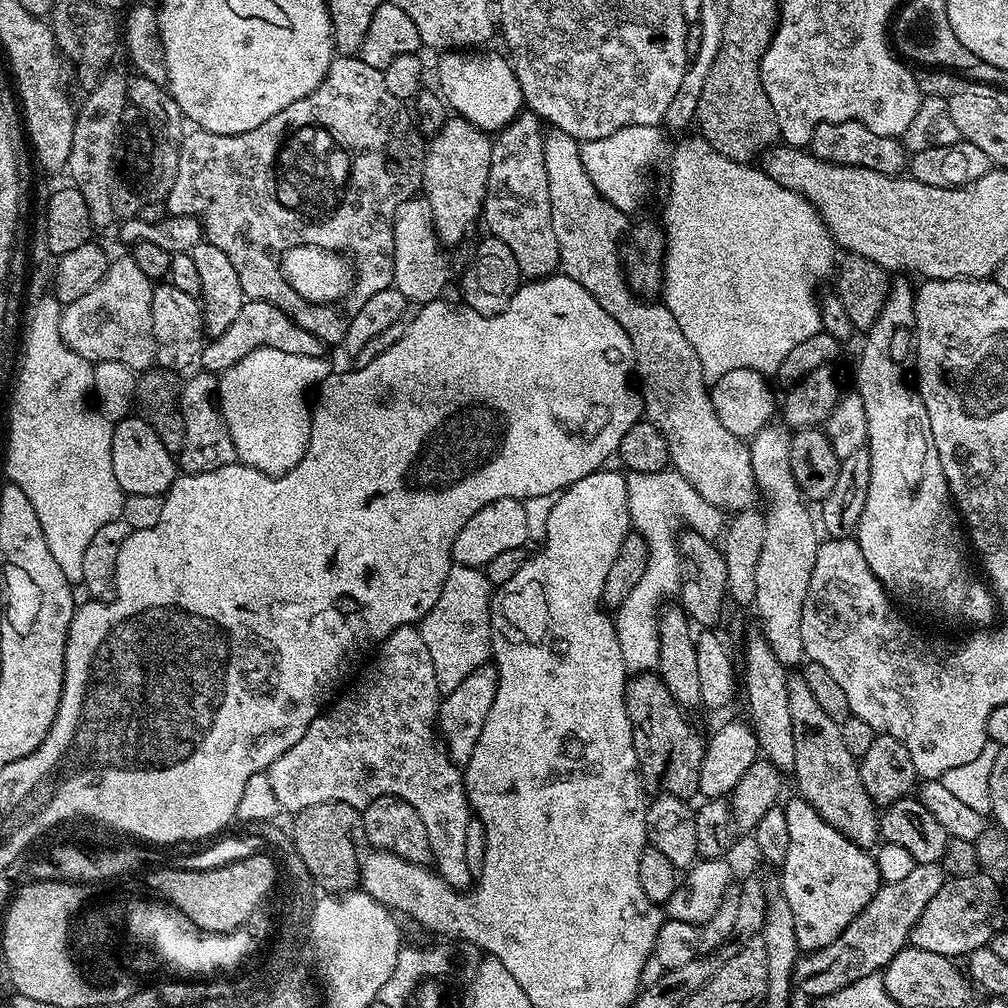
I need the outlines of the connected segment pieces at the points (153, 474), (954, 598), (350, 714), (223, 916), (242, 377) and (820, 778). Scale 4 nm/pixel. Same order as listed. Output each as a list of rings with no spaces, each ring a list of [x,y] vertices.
[[[136,414],[128,416],[125,420],[115,421],[112,429],[112,461],[114,478],[118,478],[118,486],[130,496],[164,496],[178,475],[177,457],[170,450],[166,450],[166,446],[162,446],[162,438],[158,438],[152,427]]]
[[[907,279],[897,280],[900,281],[897,284],[895,281],[888,289],[882,314],[878,314],[874,326],[867,329],[865,336],[868,337],[856,364],[854,391],[862,398],[862,406],[866,406],[870,494],[866,494],[866,510],[862,510],[854,536],[860,541],[862,558],[866,558],[866,564],[893,601],[929,608],[932,612],[976,624],[972,626],[988,626],[998,616],[996,597],[981,573],[976,573],[968,561],[970,544],[958,509],[950,499],[942,458],[938,454],[938,446],[934,446],[934,430],[930,430],[930,414],[926,414],[926,406],[910,379],[916,366],[916,293],[913,285],[904,281]]]
[[[407,624],[394,630],[394,634],[385,638],[375,649],[372,658],[372,665],[360,677],[357,675],[351,681],[352,689],[350,689],[350,684],[343,695],[333,699],[328,707],[314,718],[314,722],[310,722],[306,734],[302,734],[302,738],[298,738],[298,742],[294,742],[294,746],[290,746],[286,754],[282,754],[282,758],[278,758],[268,767],[266,775],[270,786],[278,797],[281,809],[288,814],[301,812],[306,806],[318,806],[318,802],[346,802],[362,810],[371,800],[377,800],[383,796],[396,796],[399,800],[405,800],[407,804],[414,806],[414,810],[418,810],[418,818],[422,818],[422,826],[426,826],[426,834],[430,837],[430,850],[432,851],[431,863],[434,865],[436,875],[441,876],[451,888],[467,890],[472,887],[474,877],[470,874],[469,865],[465,859],[466,826],[474,817],[474,812],[468,802],[468,792],[464,788],[464,774],[461,765],[448,757],[447,748],[438,739],[438,717],[442,693],[438,686],[438,678],[434,674],[434,666],[430,662],[430,650],[426,650],[426,642],[422,642],[419,627]]]
[[[259,854],[241,861],[230,862],[229,865],[218,866],[216,869],[188,870],[177,869],[156,877],[151,885],[156,884],[161,891],[167,892],[184,911],[205,928],[230,928],[244,916],[256,916],[258,909],[264,904],[260,896],[269,884],[278,880],[276,864],[268,854]]]
[[[256,348],[246,358],[234,362],[225,372],[219,373],[220,413],[230,430],[234,442],[237,461],[267,476],[285,476],[302,462],[310,442],[312,413],[310,400],[304,395],[308,388],[315,389],[328,376],[331,376],[333,365],[327,364],[324,356],[303,356],[302,354],[282,354],[282,350]]]
[[[792,674],[788,678],[790,694],[790,719],[794,725],[794,766],[792,772],[796,776],[796,788],[799,799],[804,800],[838,834],[850,838],[859,848],[869,850],[877,847],[880,840],[880,817],[878,806],[866,794],[866,786],[862,786],[860,766],[857,757],[846,750],[846,742],[842,742],[840,725],[830,718],[830,714],[822,711],[822,706],[814,699],[810,686],[806,686],[803,675]]]

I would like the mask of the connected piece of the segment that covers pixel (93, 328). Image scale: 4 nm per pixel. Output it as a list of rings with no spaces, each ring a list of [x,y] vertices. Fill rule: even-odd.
[[[131,255],[112,260],[106,274],[94,290],[82,294],[82,298],[63,305],[60,314],[62,342],[74,354],[89,362],[105,360],[122,362],[139,374],[153,367],[156,359],[154,334],[150,326],[150,298],[154,284],[133,262]]]

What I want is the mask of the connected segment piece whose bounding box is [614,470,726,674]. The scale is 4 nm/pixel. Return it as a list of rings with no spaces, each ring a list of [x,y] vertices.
[[[665,470],[663,472],[628,472],[628,518],[634,522],[634,528],[639,535],[643,536],[648,544],[648,561],[646,570],[642,578],[638,578],[638,583],[634,585],[634,590],[626,597],[626,602],[615,609],[614,623],[618,634],[618,647],[622,649],[622,662],[626,665],[629,673],[639,674],[641,672],[653,671],[659,665],[658,656],[658,626],[656,625],[658,613],[665,603],[667,596],[675,597],[680,590],[680,578],[682,575],[682,565],[680,562],[680,550],[678,547],[678,531],[680,520],[691,531],[702,534],[709,538],[716,538],[723,533],[726,527],[726,516],[721,509],[712,505],[698,490],[682,478],[682,474],[675,470]]]

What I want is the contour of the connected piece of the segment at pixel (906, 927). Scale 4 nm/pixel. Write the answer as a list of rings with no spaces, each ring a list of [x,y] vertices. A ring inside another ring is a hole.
[[[943,863],[916,864],[907,878],[889,884],[881,883],[874,898],[859,914],[822,950],[805,952],[796,961],[792,978],[795,987],[804,996],[829,996],[858,978],[877,975],[888,967],[893,958],[911,941],[915,924],[923,916],[927,903],[941,890],[946,879]]]

